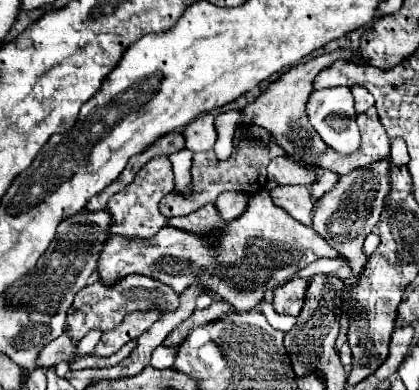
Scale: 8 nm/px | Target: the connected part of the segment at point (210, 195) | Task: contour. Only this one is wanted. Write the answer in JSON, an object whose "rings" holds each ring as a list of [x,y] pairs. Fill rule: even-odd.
{"rings":[[[246,137],[238,143],[238,147],[234,149],[234,153],[230,155],[230,159],[226,161],[218,161],[214,157],[212,151],[206,151],[206,153],[194,153],[194,161],[192,161],[192,191],[190,191],[190,197],[178,193],[178,191],[172,191],[170,195],[166,195],[162,201],[160,201],[160,211],[164,217],[174,217],[174,215],[188,215],[208,203],[214,203],[218,199],[220,193],[224,191],[242,191],[242,193],[248,193],[250,187],[254,189],[260,189],[266,185],[266,167],[268,163],[278,157],[278,155],[286,155],[286,151],[282,147],[278,147],[274,143],[274,139],[270,137],[270,143],[262,143],[258,139],[252,139],[252,137]]]}

